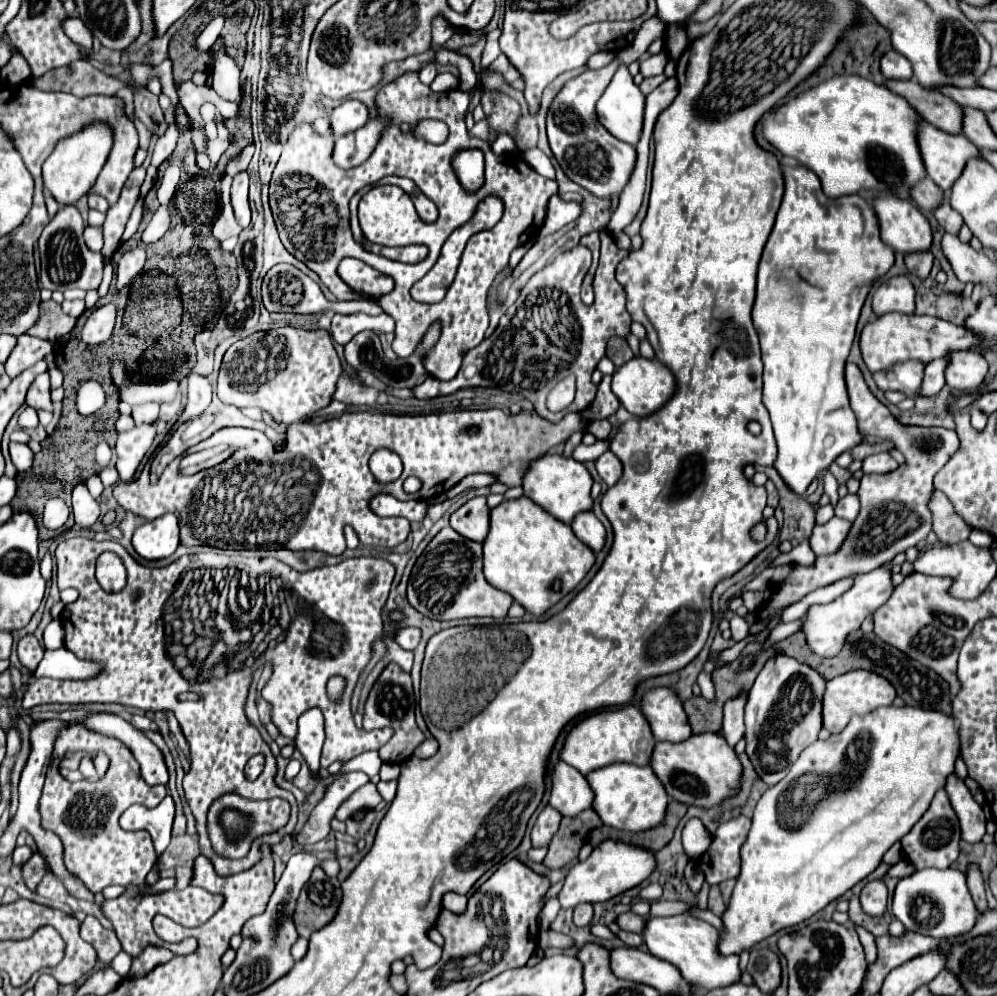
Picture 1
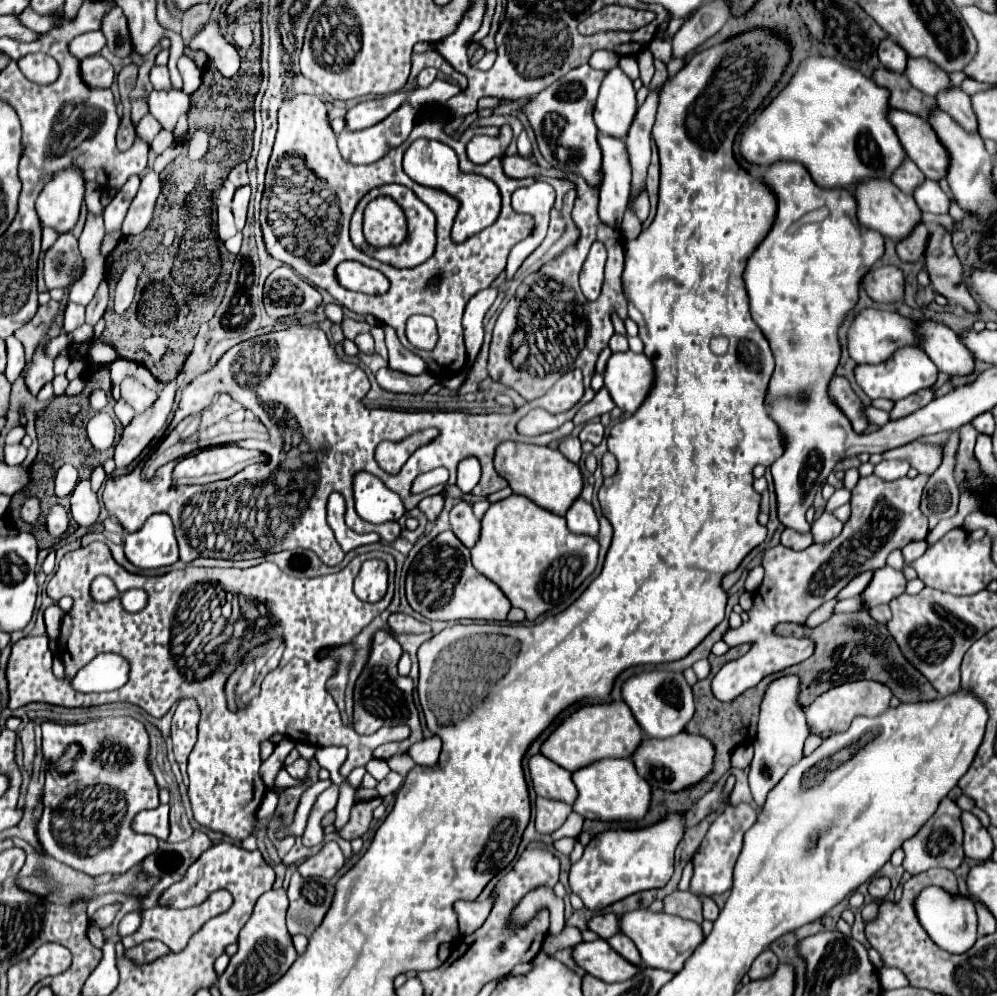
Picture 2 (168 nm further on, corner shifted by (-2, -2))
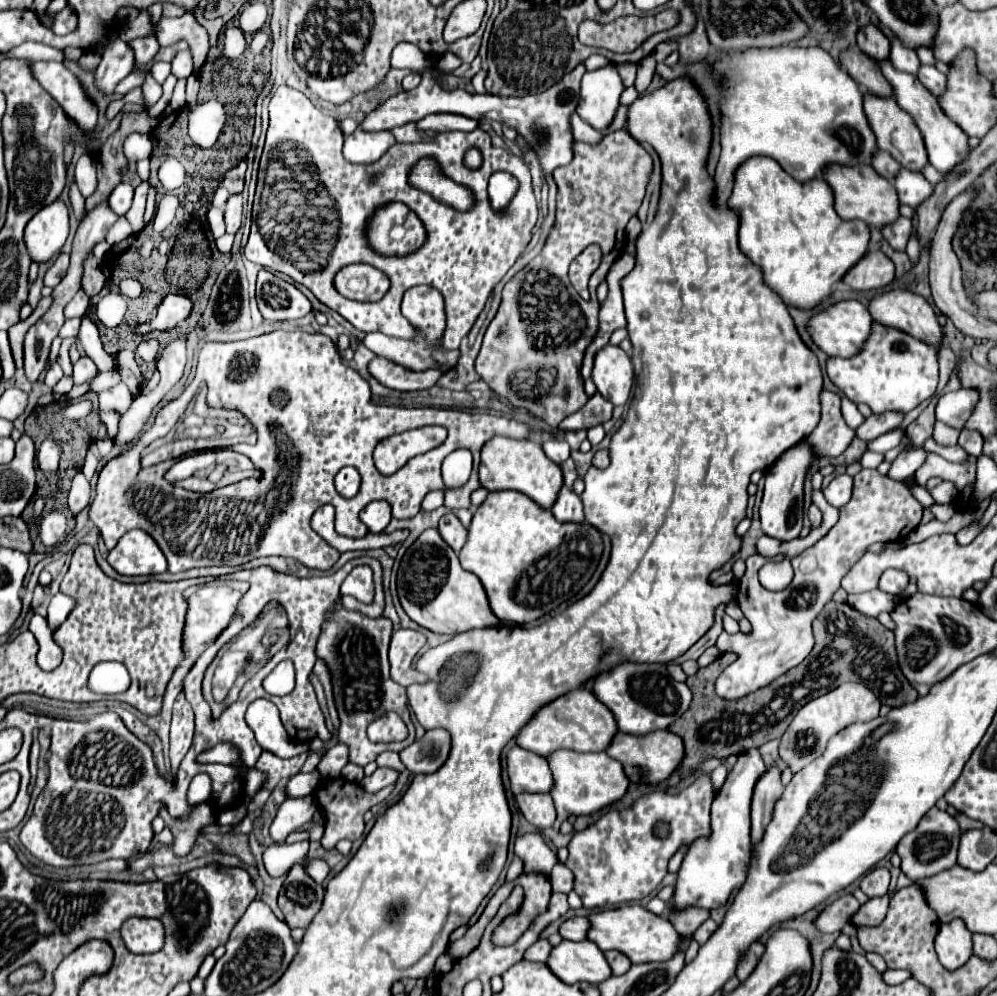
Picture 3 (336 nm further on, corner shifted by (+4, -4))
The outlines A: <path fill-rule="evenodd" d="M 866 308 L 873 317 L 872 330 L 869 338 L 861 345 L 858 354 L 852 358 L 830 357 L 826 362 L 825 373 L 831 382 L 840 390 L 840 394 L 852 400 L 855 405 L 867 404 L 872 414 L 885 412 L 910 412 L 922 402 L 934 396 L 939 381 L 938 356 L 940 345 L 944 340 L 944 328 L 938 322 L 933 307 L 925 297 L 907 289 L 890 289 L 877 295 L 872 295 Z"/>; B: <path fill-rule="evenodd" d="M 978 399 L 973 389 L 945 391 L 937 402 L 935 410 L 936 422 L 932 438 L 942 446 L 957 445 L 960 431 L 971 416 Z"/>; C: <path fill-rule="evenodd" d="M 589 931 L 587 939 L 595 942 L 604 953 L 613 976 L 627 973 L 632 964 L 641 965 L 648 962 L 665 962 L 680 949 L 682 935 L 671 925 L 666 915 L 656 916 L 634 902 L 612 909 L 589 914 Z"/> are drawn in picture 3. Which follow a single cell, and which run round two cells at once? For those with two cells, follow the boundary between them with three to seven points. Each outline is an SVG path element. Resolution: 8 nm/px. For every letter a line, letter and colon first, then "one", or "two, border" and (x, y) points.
A: two, border (874, 321), (891, 325), (939, 346)
B: two, border (936, 421), (942, 421), (960, 430)
C: two, border (604, 953), (608, 949), (617, 949), (632, 963)

